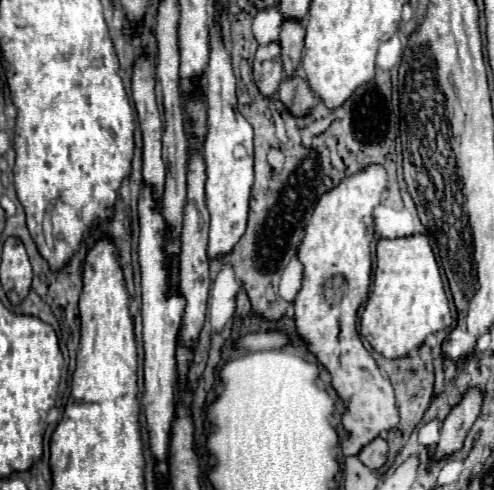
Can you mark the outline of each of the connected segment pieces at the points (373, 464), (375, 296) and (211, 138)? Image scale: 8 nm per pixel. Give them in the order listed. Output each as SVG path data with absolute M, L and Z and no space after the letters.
M374 438L368 446L364 446L358 454L360 462L364 466L368 466L370 470L378 470L380 466L384 466L386 462L386 456L388 456L388 444L384 442L384 438Z
M424 234L378 240L374 288L360 316L360 324L360 334L386 358L406 356L410 350L418 348L428 334L452 324L442 276Z
M216 22L210 28L210 62L204 74L206 110L208 110L208 134L204 140L204 164L206 164L206 206L210 212L210 240L208 256L222 258L230 254L236 242L246 232L248 198L254 180L254 154L252 154L252 126L244 120L236 106L236 80L228 52L224 48L222 30Z

